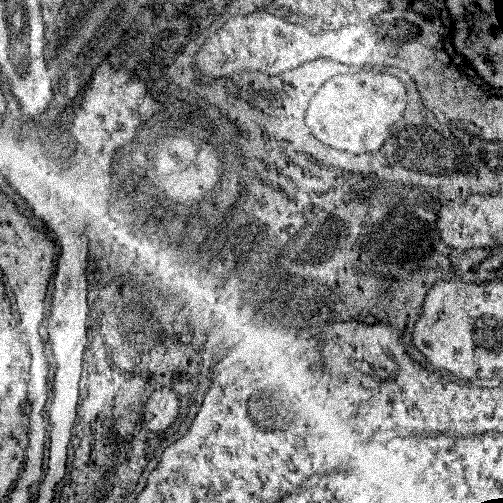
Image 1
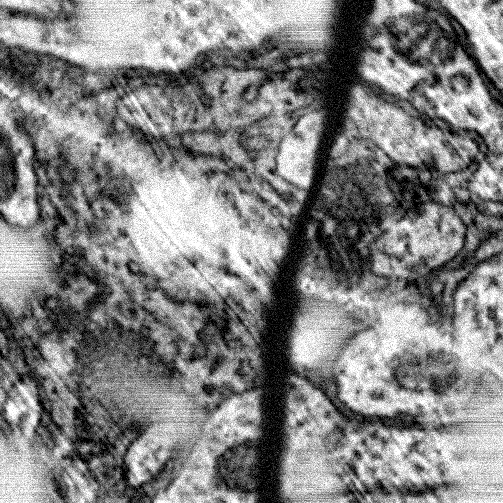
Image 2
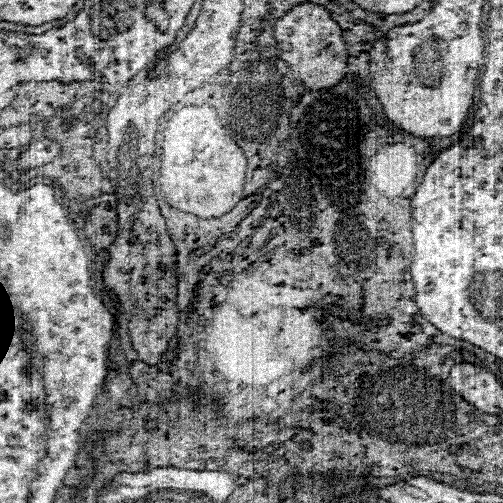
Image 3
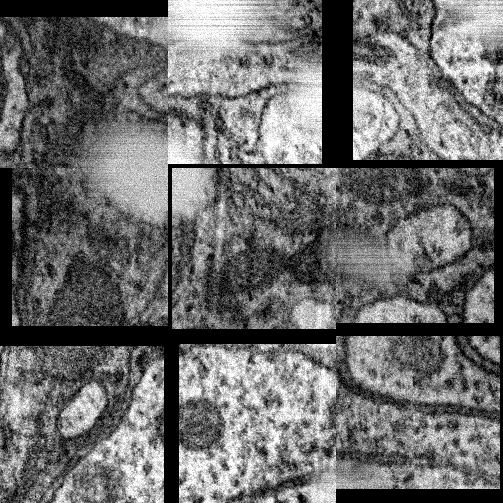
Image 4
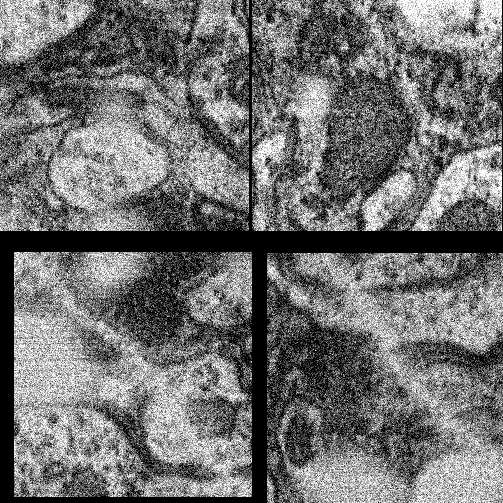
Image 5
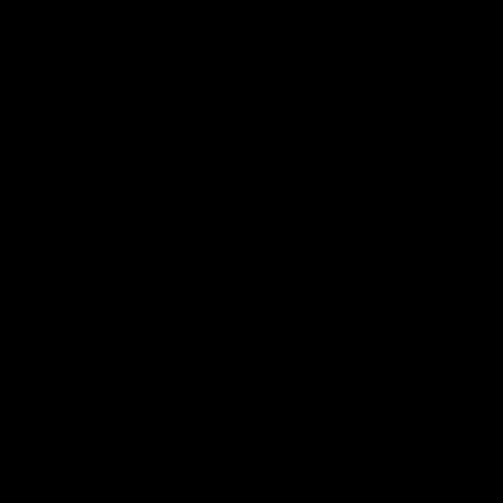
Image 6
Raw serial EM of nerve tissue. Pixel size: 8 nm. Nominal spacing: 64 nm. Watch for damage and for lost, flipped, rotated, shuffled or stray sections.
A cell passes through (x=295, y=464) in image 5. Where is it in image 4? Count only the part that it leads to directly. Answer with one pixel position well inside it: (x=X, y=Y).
(x=0, y=100)

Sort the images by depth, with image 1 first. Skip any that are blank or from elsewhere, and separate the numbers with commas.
1, 4, 3, 2, 5

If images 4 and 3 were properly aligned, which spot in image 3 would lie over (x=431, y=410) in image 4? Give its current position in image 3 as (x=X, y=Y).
(x=487, y=41)

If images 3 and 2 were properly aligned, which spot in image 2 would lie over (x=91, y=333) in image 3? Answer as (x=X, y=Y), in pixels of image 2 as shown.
(x=152, y=50)

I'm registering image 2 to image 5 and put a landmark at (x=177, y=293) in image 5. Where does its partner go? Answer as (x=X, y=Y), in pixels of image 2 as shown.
(x=359, y=246)

